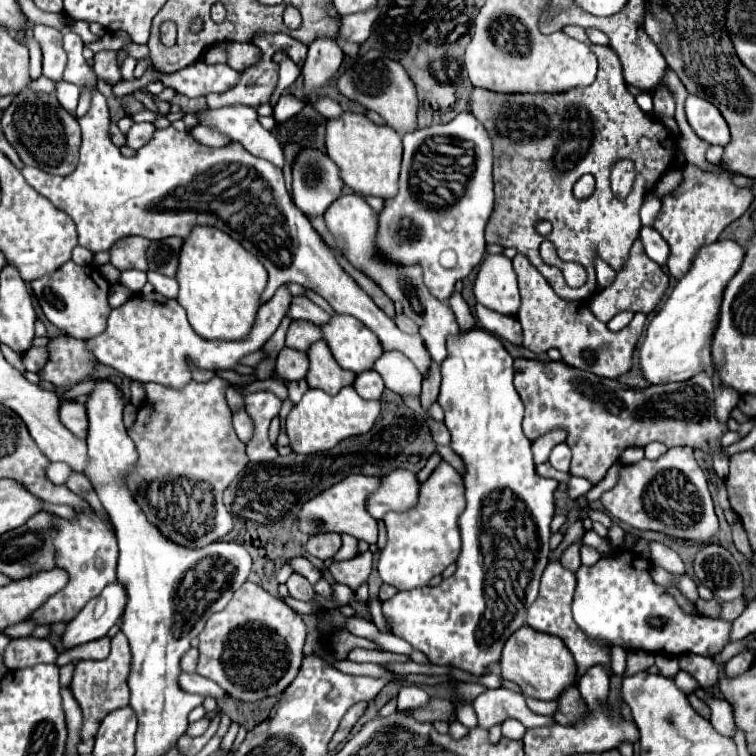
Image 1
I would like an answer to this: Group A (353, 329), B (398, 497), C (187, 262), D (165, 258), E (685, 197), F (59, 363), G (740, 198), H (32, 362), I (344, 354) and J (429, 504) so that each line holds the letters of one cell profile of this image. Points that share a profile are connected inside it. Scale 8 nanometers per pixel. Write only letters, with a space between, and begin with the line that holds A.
A I
B
C
D
E G
F
H
J

